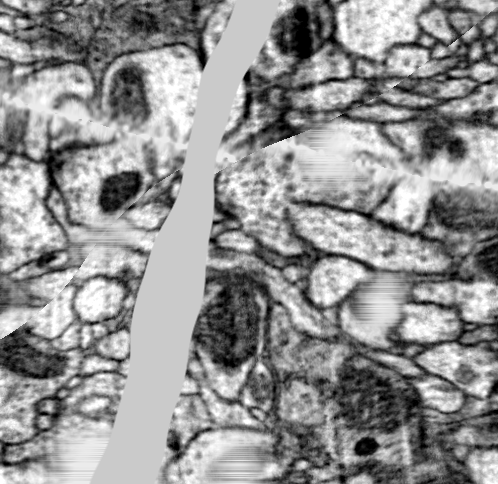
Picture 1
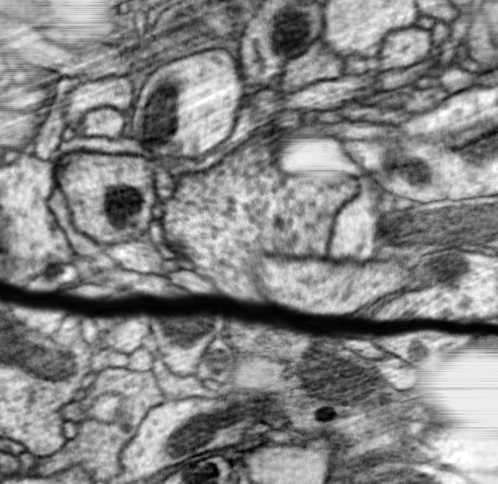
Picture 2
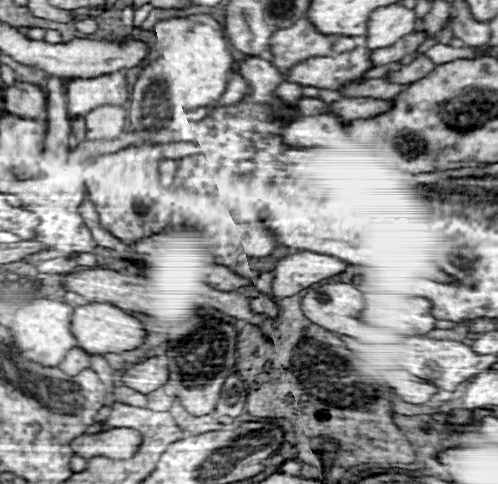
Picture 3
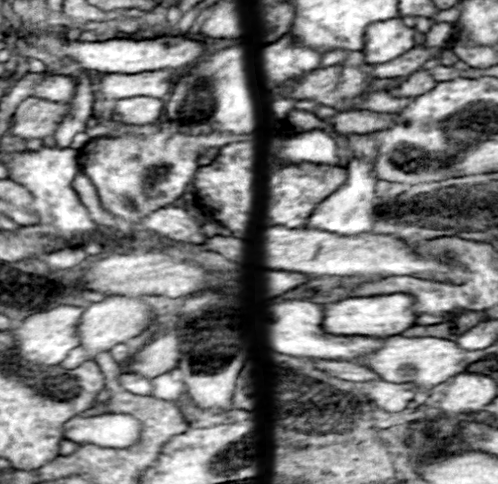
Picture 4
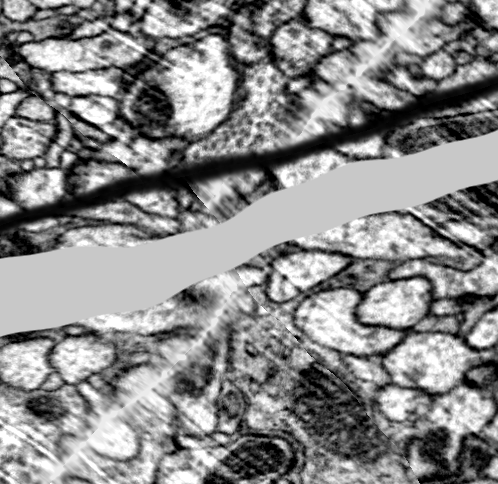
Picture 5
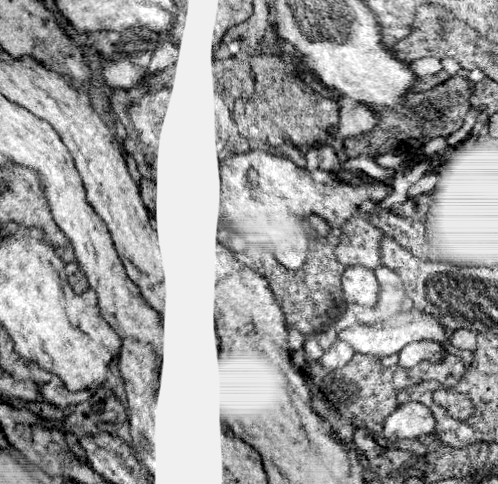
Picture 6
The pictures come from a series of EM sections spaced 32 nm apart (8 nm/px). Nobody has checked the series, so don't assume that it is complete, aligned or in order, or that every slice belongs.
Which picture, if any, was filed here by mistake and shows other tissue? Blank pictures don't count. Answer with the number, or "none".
6

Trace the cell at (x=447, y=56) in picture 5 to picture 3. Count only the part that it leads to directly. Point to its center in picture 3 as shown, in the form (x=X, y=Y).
(x=422, y=65)

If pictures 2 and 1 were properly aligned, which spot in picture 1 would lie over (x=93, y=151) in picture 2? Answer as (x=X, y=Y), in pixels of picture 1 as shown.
(x=86, y=144)

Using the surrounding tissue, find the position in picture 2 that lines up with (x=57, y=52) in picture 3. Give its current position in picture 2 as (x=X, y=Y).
(x=72, y=55)

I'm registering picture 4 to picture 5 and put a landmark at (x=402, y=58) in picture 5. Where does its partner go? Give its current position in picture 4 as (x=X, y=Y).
(x=384, y=83)

